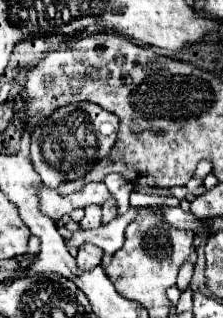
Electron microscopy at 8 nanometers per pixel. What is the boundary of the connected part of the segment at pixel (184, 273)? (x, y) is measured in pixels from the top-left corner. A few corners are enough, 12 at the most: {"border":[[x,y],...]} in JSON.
{"border":[[184,262],[178,272],[178,284],[180,292],[188,288],[192,270],[192,262]]}

